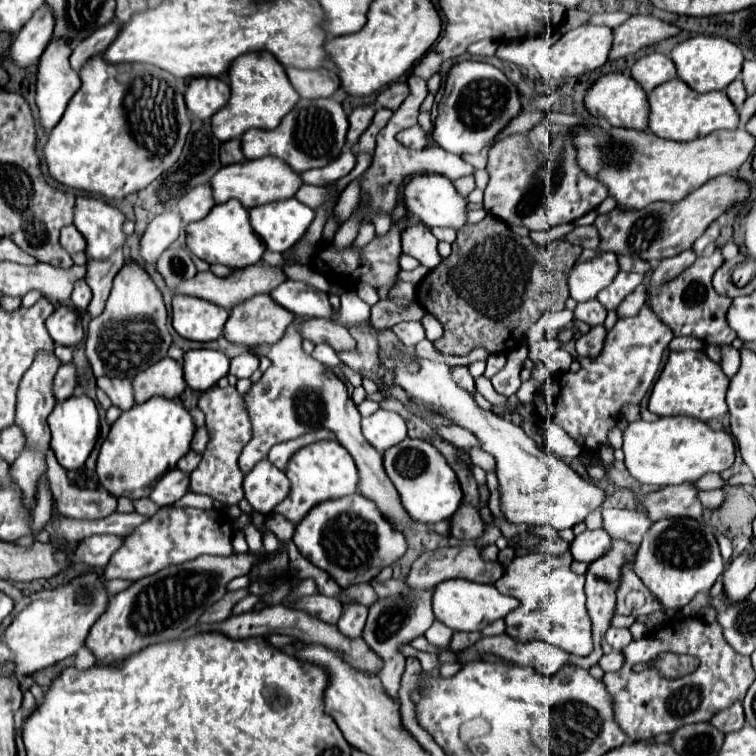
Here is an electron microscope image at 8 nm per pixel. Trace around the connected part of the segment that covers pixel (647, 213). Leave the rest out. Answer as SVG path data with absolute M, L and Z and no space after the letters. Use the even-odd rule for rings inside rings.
M724 174L708 180L704 186L694 190L694 194L688 194L678 204L650 204L634 212L622 212L616 208L610 214L602 214L594 220L594 226L600 234L598 252L614 252L618 256L632 256L646 262L658 262L676 256L688 250L696 242L696 238L704 234L710 222L714 222L736 202L746 200L748 192L750 186L746 182Z

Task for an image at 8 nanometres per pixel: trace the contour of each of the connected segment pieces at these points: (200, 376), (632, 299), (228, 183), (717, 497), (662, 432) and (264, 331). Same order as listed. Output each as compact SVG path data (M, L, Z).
M188 350L184 354L184 380L192 390L206 392L228 374L228 358L218 350Z
M640 284L640 286L630 294L630 296L626 296L626 298L624 298L624 302L618 306L618 310L616 310L618 318L636 316L636 314L640 312L640 308L644 306L644 294L646 294L644 284Z
M264 156L262 160L244 160L244 162L238 162L238 164L222 166L212 176L210 184L212 184L212 190L214 190L216 204L222 204L222 202L228 202L230 198L236 198L236 200L242 202L244 208L250 210L254 206L272 204L272 202L292 198L304 182L302 182L300 174L292 172L292 168L284 164L284 160L278 160L274 156Z
M710 490L710 492L700 492L698 498L702 498L704 508L718 508L722 504L722 490Z
M666 416L656 422L636 420L624 430L624 464L640 484L670 486L698 480L708 472L722 472L734 462L734 440L724 430L716 432L706 422L690 416Z
M256 294L230 310L230 318L224 326L224 338L246 348L274 344L284 336L292 320L294 314L280 304L274 304L268 294Z

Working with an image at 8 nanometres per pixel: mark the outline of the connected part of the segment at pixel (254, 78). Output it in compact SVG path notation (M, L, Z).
M250 52L234 60L228 72L228 80L232 96L228 104L220 108L210 120L212 132L220 142L240 138L250 128L264 128L264 130L276 128L282 116L286 116L300 98L298 92L292 88L284 66L268 52Z

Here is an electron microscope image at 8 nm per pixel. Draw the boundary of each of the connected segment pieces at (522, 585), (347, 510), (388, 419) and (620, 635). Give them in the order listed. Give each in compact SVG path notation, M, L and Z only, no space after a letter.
M570 550L562 558L546 558L531 553L516 556L506 568L506 574L494 584L498 592L516 598L520 604L506 616L506 634L518 642L544 640L574 656L588 656L594 650L592 622L586 610L584 576L572 572Z
M362 494L346 496L342 500L326 500L326 504L316 504L296 526L294 532L294 544L298 546L300 554L308 558L314 566L326 570L338 586L346 588L350 584L360 584L360 582L370 582L374 576L380 574L384 566L394 564L404 552L406 552L406 538L402 532L398 532L378 510L378 506L364 498Z
M380 408L372 416L362 418L364 438L378 450L384 452L406 438L406 424L400 414Z
M610 628L606 634L606 642L614 648L614 650L622 650L626 644L632 642L632 634L628 628Z

